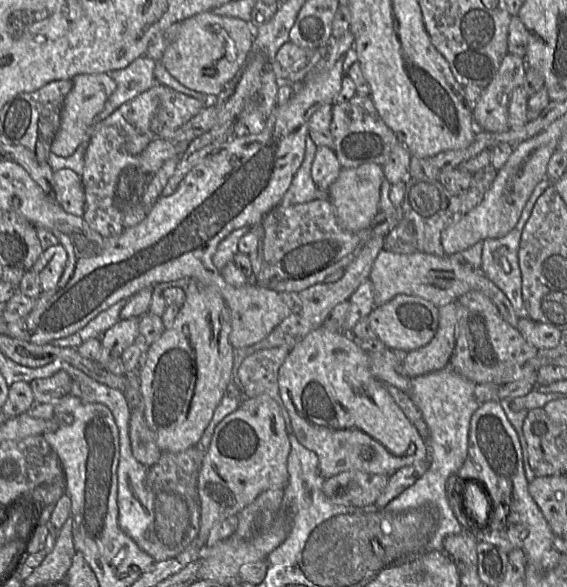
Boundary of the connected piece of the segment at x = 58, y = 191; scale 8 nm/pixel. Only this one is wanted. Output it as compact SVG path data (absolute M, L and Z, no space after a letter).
M60 169L53 173L53 194L64 211L82 217L85 194L81 175L70 169Z

